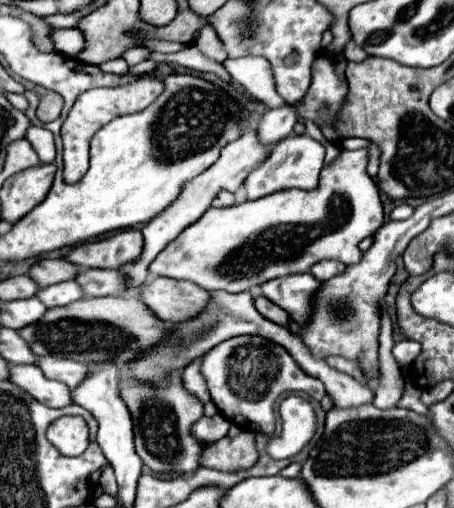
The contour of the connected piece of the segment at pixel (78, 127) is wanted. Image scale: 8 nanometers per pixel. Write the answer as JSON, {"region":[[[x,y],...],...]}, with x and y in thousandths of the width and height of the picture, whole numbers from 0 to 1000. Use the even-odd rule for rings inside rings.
{"region":[[[350,124],[341,140],[315,144],[297,159],[280,167],[258,167],[258,171],[218,171],[218,175],[196,175],[178,183],[152,219],[152,230],[139,242],[139,352],[148,360],[170,360],[187,337],[196,333],[196,278],[200,270],[240,238],[267,226],[302,222],[328,211],[355,179],[363,179],[363,152],[377,148],[381,136],[368,124]]]}

